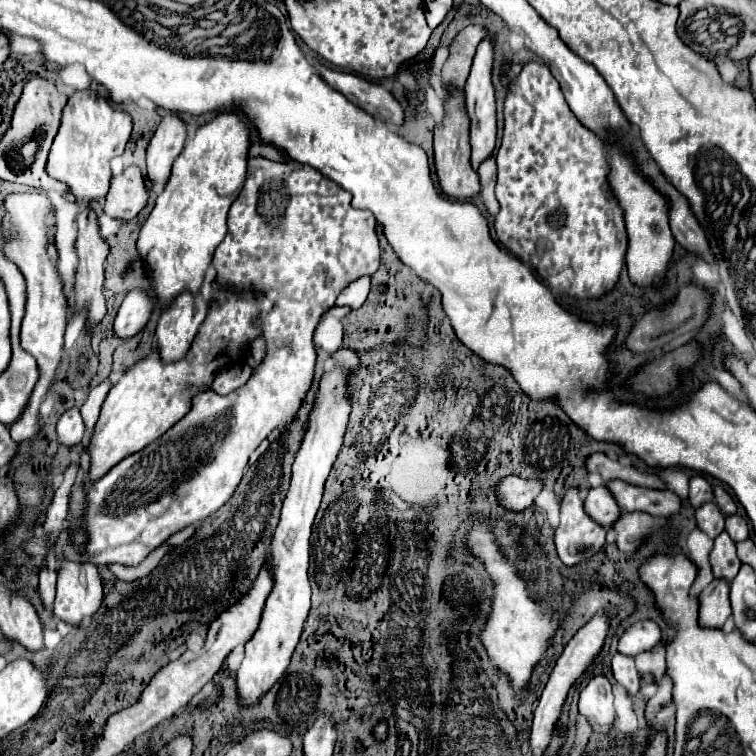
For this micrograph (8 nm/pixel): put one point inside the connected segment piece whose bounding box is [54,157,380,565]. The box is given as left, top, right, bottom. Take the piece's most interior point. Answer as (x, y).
(292, 233)

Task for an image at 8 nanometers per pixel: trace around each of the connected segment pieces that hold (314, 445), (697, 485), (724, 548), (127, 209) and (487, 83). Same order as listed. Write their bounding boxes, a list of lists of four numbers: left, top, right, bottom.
[[238,349,356,705],[688,475,714,507],[710,531,742,583],[104,167,148,221],[464,37,496,169]]

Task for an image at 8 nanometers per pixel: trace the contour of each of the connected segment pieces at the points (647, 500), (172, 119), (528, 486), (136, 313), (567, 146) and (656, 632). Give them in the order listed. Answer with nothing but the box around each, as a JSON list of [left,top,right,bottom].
[[608,481,682,517],[146,113,186,183],[496,475,542,511],[114,289,154,339],[494,63,628,299],[618,621,662,655]]

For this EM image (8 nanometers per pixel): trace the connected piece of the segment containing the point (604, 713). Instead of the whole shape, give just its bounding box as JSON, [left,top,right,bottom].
[578,677,616,727]

